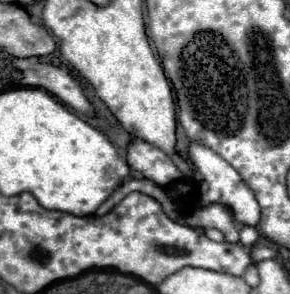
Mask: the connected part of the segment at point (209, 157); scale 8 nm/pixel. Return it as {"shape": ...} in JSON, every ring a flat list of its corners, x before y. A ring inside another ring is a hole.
{"shape":[[190,142,190,146,188,146,188,158,190,158,190,162,194,164,194,168,200,172,200,176,208,184,208,192,202,194,202,204,204,206,208,206,212,202,220,202,220,204,224,204,224,206,228,206,232,210,234,218,240,224,256,226,260,222,260,206,258,206,256,198,252,196,252,190,240,180,240,174,224,158,220,158,214,150,210,150,210,148,206,148,204,144,198,144,198,142]]}

